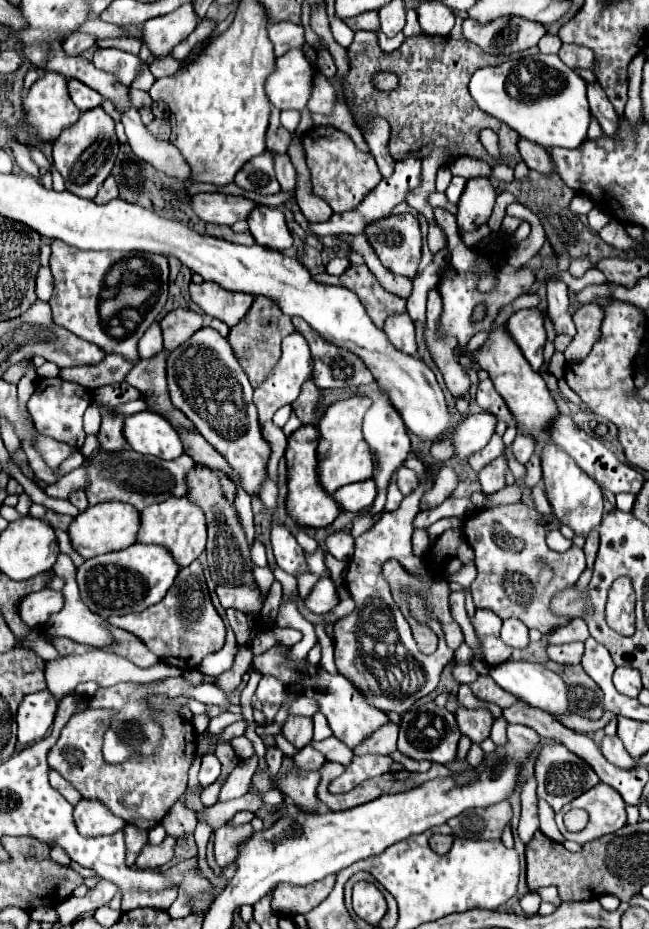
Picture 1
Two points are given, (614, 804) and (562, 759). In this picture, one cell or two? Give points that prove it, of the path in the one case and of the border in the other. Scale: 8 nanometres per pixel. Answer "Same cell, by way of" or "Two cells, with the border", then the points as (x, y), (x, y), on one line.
Two cells, with the border (555, 812), (561, 811), (564, 805), (571, 803), (574, 799), (580, 797), (582, 793), (589, 791), (601, 782)

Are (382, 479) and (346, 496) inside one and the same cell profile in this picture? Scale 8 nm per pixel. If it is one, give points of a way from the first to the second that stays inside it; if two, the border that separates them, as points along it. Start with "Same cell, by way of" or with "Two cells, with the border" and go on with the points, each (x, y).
Two cells, with the border (356, 516), (357, 514), (360, 514), (362, 511), (368, 510), (374, 504), (376, 497), (379, 495), (379, 486), (376, 485), (376, 480), (373, 478)

